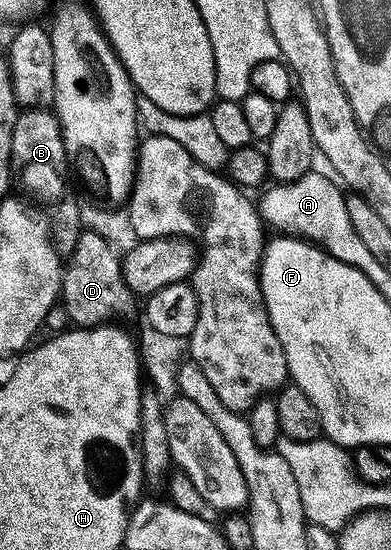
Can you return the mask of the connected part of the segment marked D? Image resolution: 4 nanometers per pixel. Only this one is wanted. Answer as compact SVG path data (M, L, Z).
M83 231L78 244L64 268L61 307L66 307L71 325L78 328L96 328L111 322L122 322L125 316L139 311L140 300L126 284L123 257L108 246L108 242L92 231Z

